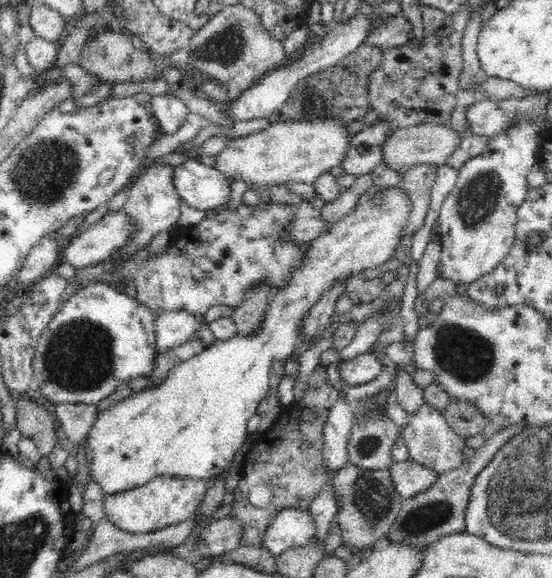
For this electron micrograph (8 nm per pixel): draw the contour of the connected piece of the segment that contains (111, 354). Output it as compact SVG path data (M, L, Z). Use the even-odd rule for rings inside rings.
M105 279L99 283L81 286L59 307L34 347L34 387L38 387L52 404L85 403L97 405L121 384L137 377L145 377L155 369L155 315L129 292L119 292Z

